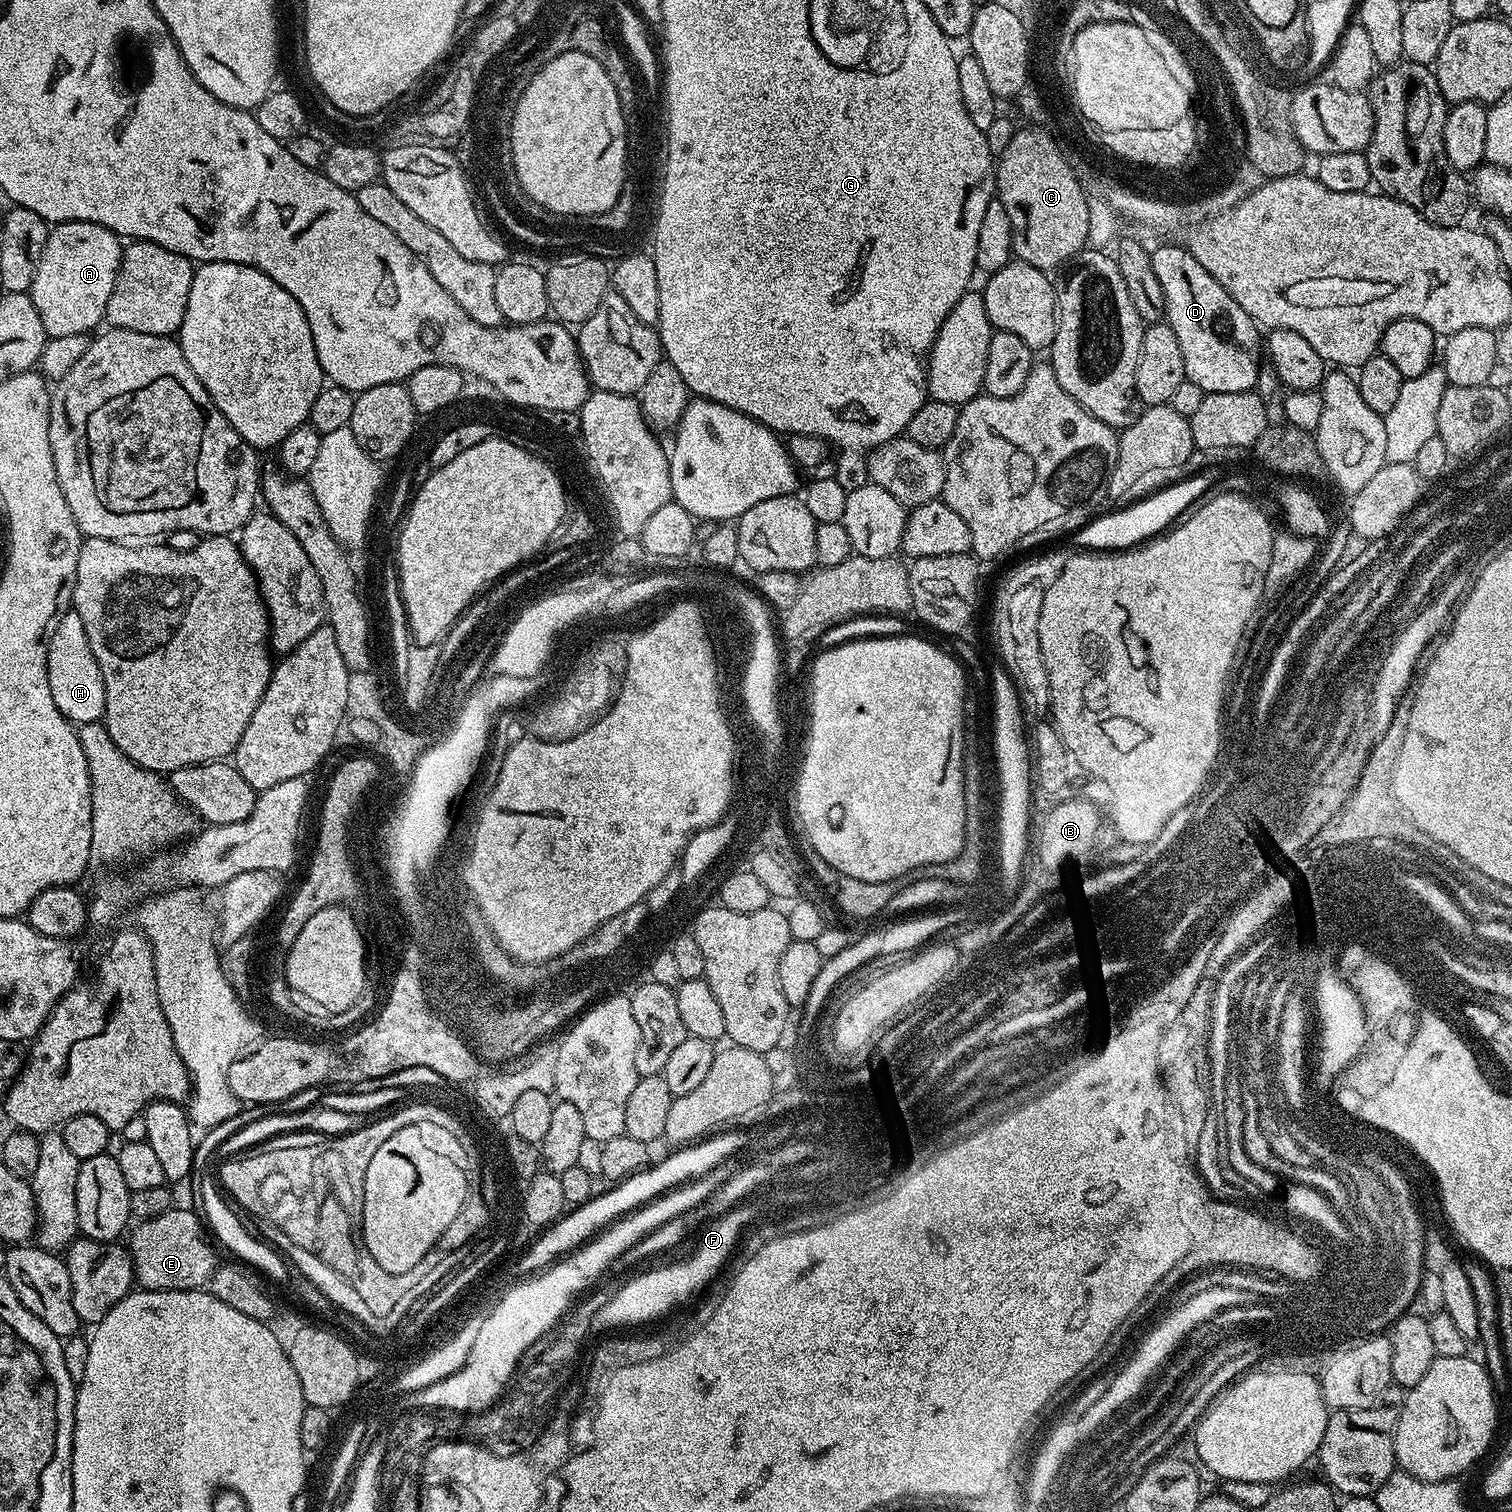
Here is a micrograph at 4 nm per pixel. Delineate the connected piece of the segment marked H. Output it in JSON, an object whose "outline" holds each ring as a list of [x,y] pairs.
{"outline":[[[75,610],[65,611],[47,641],[47,681],[59,712],[76,726],[99,723],[105,712],[105,682],[102,681],[102,670],[98,670],[98,658],[94,658],[94,650],[90,650],[86,630],[82,630],[82,618],[78,618]]]}

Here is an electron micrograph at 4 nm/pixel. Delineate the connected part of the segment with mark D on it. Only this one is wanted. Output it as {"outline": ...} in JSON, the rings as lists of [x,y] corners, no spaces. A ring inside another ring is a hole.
{"outline":[[[1164,244],[1161,248],[1151,249],[1154,262],[1154,274],[1158,274],[1158,282],[1162,282],[1164,295],[1164,311],[1166,323],[1174,330],[1178,338],[1178,346],[1182,346],[1182,362],[1184,375],[1194,386],[1202,386],[1207,394],[1210,392],[1251,392],[1257,387],[1256,379],[1262,361],[1262,332],[1256,321],[1222,290],[1219,282],[1189,254],[1187,247],[1175,248],[1172,244]]]}

